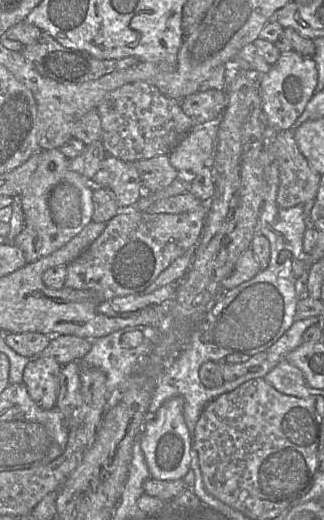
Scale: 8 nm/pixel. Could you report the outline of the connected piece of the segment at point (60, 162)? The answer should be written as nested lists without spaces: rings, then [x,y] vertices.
[[[59,149],[40,150],[37,169],[19,197],[25,225],[32,227],[41,240],[40,256],[47,256],[78,235],[92,221],[95,186],[69,169],[67,159]]]

